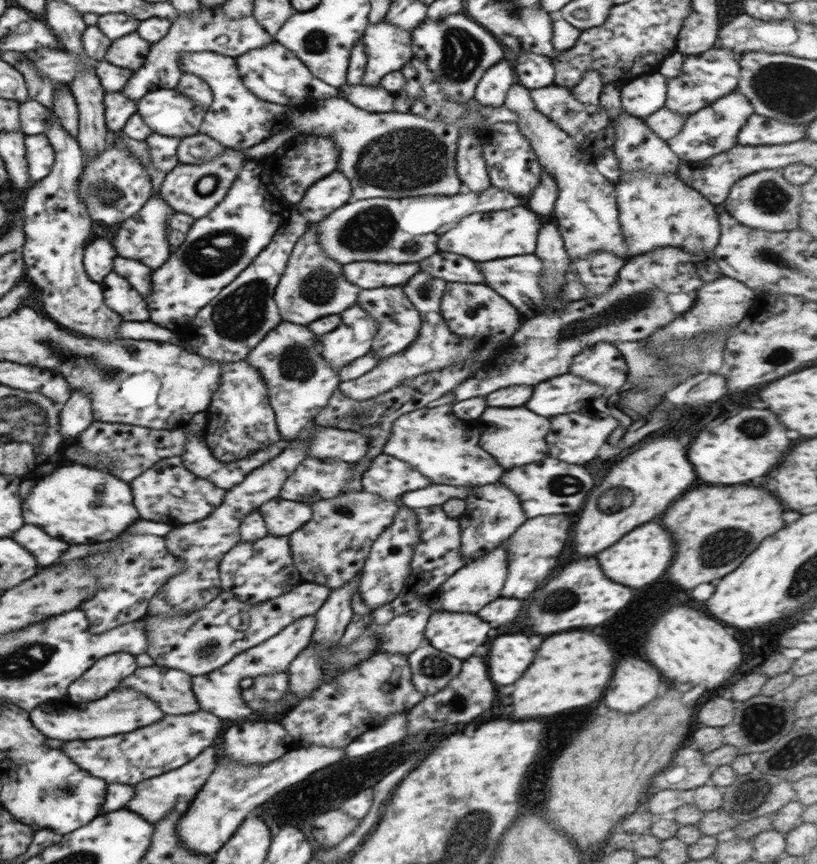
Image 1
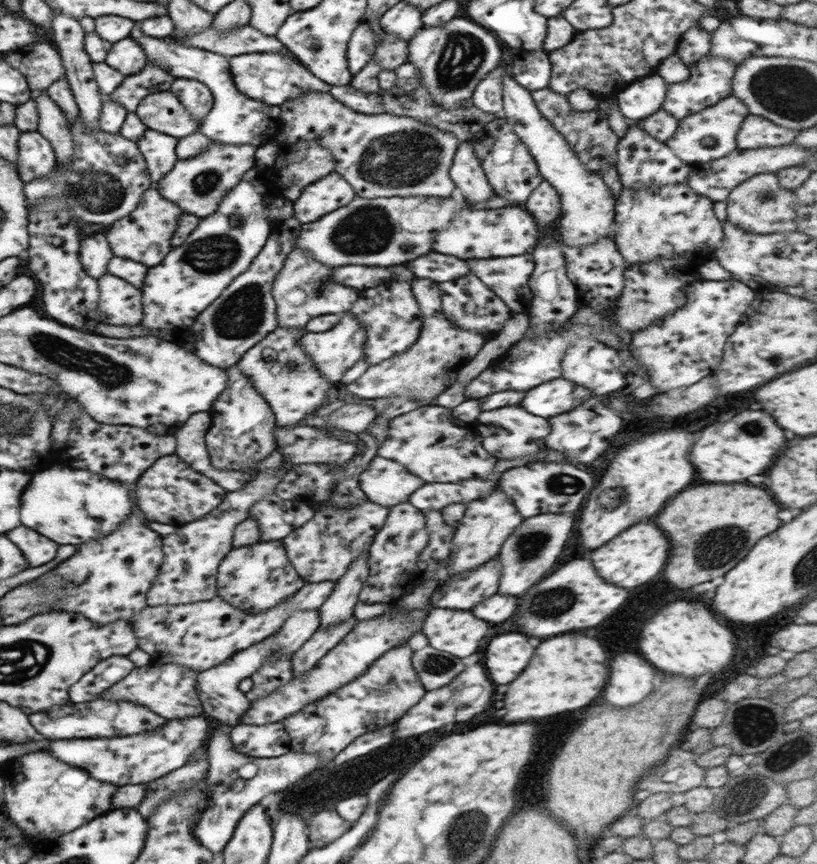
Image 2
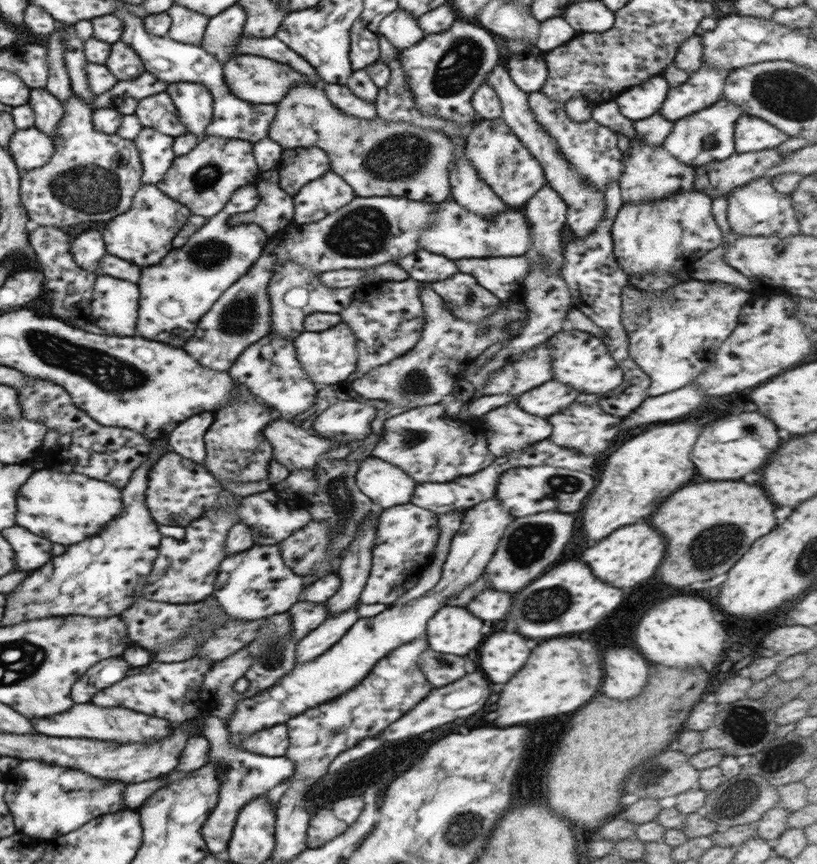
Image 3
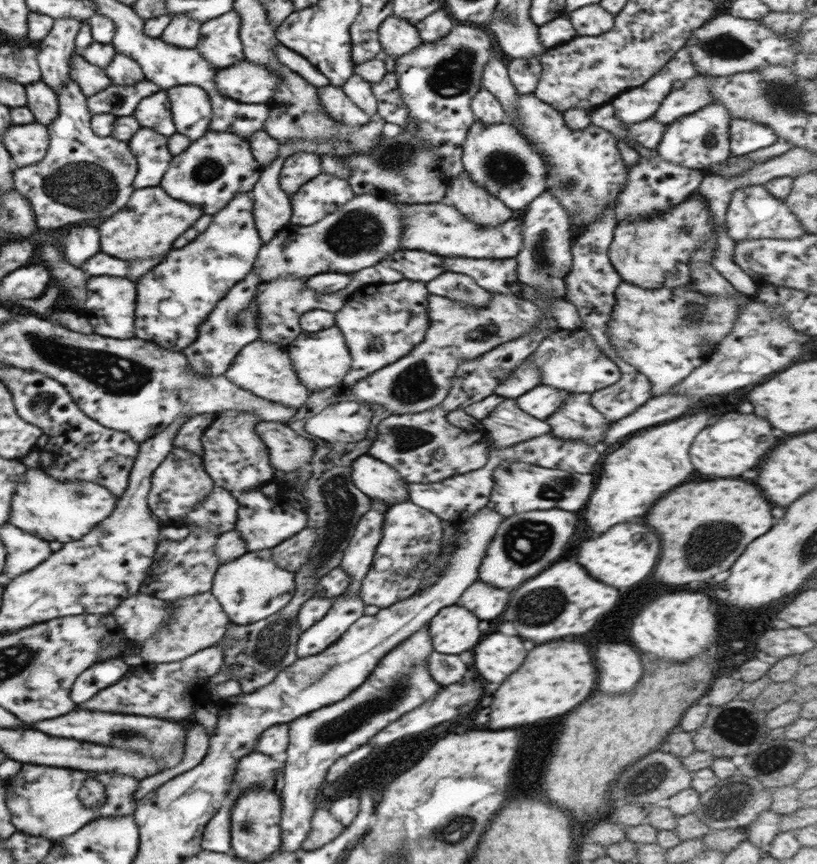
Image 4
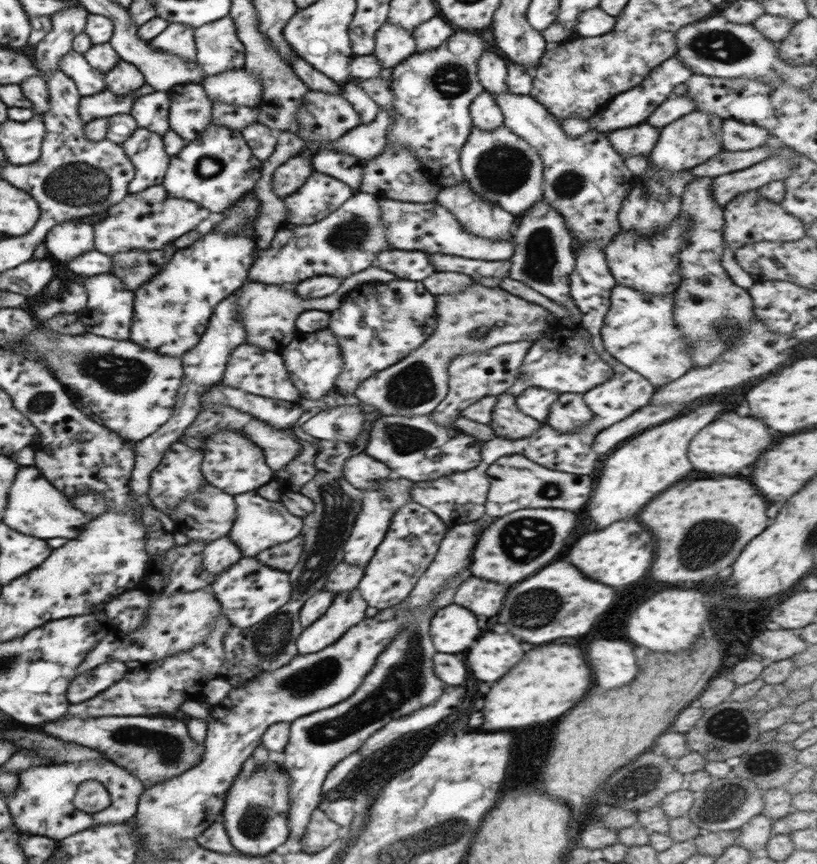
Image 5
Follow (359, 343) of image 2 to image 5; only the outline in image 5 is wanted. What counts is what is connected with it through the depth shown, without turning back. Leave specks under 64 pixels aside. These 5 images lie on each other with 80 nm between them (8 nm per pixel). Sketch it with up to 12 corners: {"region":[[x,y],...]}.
{"region":[[331,330],[281,352],[301,398],[320,400],[343,367]]}

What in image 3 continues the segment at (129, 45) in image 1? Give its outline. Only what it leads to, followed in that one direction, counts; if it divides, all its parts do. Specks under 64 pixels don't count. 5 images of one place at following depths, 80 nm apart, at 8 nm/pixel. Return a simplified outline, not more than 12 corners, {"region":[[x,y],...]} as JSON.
{"region":[[125,42],[111,44],[105,65],[120,80],[138,78],[141,58]]}

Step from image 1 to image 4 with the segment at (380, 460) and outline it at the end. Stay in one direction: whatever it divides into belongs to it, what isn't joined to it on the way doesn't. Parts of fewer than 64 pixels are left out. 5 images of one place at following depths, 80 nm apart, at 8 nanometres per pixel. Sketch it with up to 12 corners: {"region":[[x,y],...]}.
{"region":[[362,455],[352,482],[388,506],[408,500],[405,480],[389,464]]}

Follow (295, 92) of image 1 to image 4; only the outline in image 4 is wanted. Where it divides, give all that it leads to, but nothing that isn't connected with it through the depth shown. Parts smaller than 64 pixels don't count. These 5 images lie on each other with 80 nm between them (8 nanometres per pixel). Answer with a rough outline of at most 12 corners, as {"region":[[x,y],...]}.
{"region":[[246,59],[220,69],[222,96],[267,103],[277,72]]}

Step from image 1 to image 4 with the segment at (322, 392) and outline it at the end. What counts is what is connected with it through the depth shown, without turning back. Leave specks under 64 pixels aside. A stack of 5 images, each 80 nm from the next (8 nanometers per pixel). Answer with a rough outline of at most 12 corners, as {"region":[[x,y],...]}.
{"region":[[259,338],[224,375],[298,410],[310,396],[287,346]]}

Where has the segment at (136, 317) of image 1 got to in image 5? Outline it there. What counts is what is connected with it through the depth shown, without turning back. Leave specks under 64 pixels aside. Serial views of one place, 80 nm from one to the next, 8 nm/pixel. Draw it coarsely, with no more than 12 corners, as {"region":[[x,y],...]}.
{"region":[[111,273],[86,278],[87,333],[128,340],[134,292]]}

